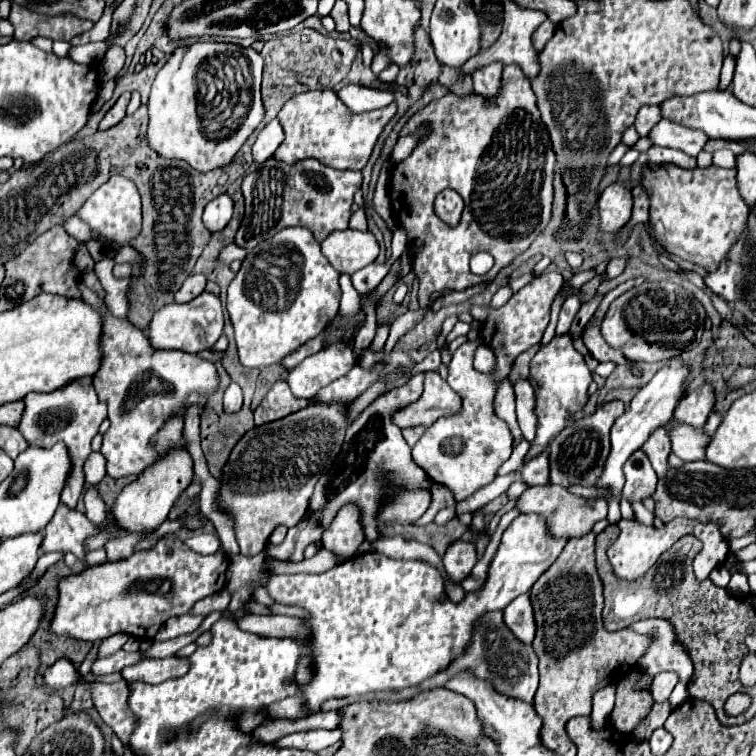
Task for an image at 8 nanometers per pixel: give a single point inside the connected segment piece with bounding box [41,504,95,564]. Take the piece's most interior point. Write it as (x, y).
(68, 529)

